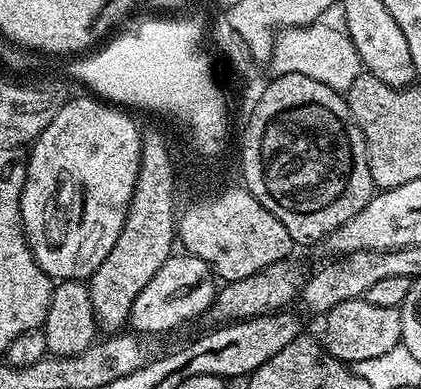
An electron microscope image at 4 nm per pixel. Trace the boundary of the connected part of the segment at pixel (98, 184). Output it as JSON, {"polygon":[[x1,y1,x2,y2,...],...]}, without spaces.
{"polygon":[[92,95,86,96,88,97,73,96,64,102,62,111,58,111,58,115,54,115,52,122,40,132,40,136,31,146,31,149,33,148,32,154,29,152,26,157,28,174,24,180,24,190,20,196,20,214,24,224,24,237,28,241,28,246,38,263,38,267,42,267,42,271,46,271,46,275,57,282,84,281,92,276,93,271,102,263,102,259,106,259,106,255,110,255,110,247,114,247,114,243,118,243,118,235,126,223,126,215,134,195,134,183,138,179,141,130,133,131,127,118,128,113,123,108,113,107]]}

